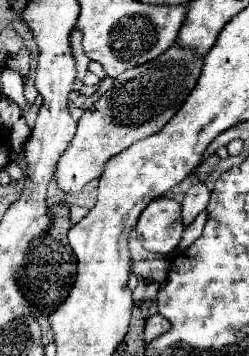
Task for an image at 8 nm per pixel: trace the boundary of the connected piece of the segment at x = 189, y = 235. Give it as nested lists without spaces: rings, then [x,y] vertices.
[[[201,212],[201,214],[195,218],[195,222],[183,232],[183,238],[181,238],[181,244],[179,244],[181,250],[187,250],[187,248],[201,236],[201,230],[203,230],[205,220],[207,220],[207,212]]]

